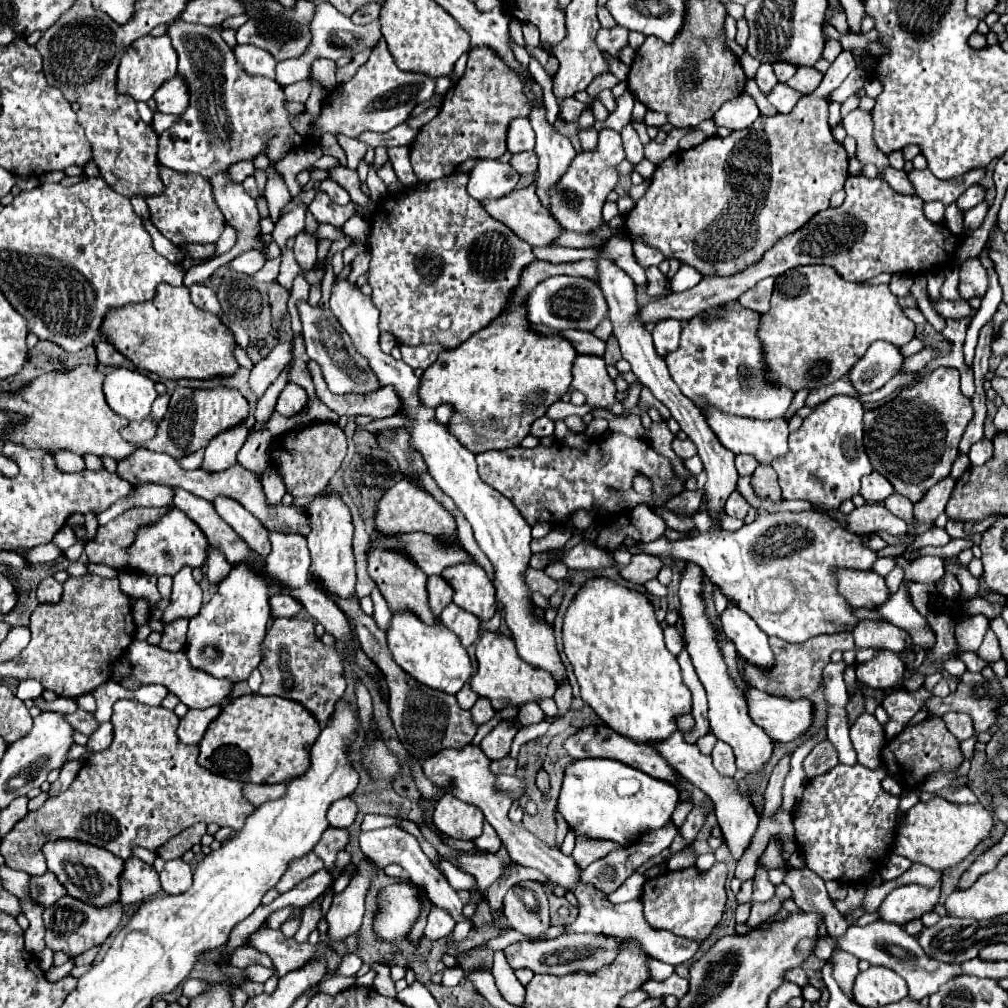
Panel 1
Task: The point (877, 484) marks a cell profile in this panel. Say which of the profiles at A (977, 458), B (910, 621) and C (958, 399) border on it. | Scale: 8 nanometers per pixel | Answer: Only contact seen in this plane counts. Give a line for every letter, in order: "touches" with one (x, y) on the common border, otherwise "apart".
A: apart
B: apart
C: touches (886, 478)

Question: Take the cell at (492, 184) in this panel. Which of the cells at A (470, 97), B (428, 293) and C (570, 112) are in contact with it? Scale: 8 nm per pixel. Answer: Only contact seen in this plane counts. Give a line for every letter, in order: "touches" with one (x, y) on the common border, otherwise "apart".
A: touches (489, 158)
B: touches (469, 193)
C: apart

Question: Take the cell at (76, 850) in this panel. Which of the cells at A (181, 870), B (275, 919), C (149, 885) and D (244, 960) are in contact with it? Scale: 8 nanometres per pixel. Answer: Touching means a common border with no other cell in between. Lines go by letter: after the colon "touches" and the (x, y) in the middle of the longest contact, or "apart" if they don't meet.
A: apart
B: apart
C: touches (118, 881)
D: apart

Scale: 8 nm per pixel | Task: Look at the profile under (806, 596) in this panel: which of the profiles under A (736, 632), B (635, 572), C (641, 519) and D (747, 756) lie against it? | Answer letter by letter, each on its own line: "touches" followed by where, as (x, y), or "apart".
A: touches (749, 615)
B: touches (652, 554)
C: touches (652, 540)
D: touches (697, 565)

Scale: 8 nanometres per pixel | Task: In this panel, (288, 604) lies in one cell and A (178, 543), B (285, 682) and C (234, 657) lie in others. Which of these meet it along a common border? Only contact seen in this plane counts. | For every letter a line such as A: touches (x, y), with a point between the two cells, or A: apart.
A: apart
B: touches (285, 617)
C: touches (269, 604)

